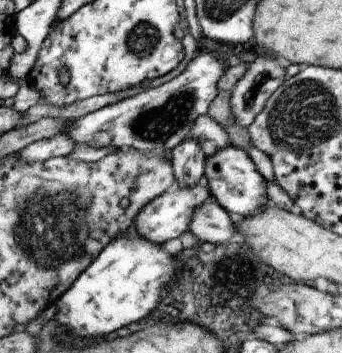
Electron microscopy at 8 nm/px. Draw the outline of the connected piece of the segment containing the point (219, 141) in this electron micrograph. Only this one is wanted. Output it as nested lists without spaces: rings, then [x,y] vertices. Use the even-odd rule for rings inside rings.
[[[208,115],[197,119],[189,130],[187,139],[197,140],[206,156],[213,155],[218,149],[231,144],[227,132]]]

